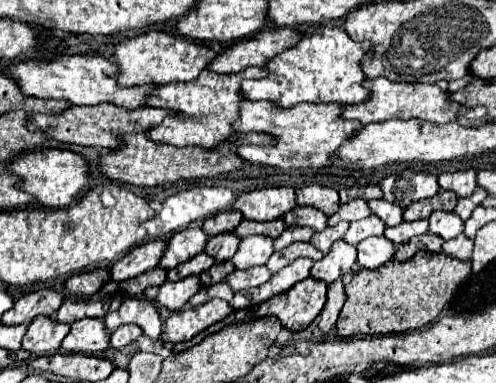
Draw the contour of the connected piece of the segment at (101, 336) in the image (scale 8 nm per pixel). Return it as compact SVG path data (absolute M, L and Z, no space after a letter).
M83 318L71 324L61 348L69 354L97 354L109 346L109 332L101 318Z

